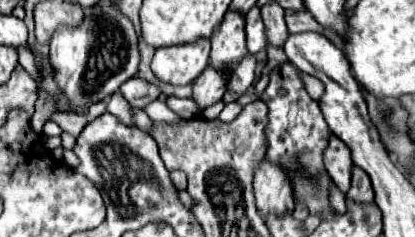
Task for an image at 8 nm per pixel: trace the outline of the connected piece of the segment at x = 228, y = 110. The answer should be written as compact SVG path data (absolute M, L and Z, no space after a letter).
M228 103L228 105L222 109L222 113L218 115L218 121L226 121L226 123L230 123L230 121L234 121L234 119L238 117L240 111L242 111L242 107L240 107L238 103Z

